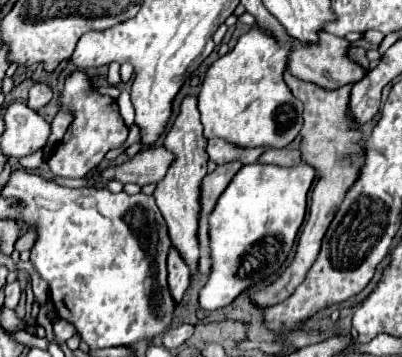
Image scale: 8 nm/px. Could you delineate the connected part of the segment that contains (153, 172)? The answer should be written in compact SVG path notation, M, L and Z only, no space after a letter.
M150 146L142 152L138 152L136 156L128 158L124 164L120 166L108 166L100 172L92 172L86 178L94 180L94 182L106 182L106 180L118 180L122 184L126 182L134 182L134 184L156 184L164 178L170 162L172 162L172 154L164 148L164 146Z

